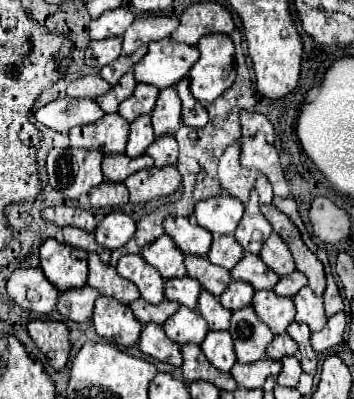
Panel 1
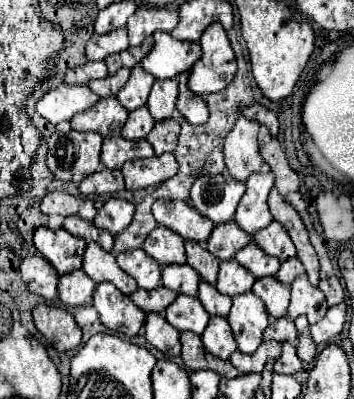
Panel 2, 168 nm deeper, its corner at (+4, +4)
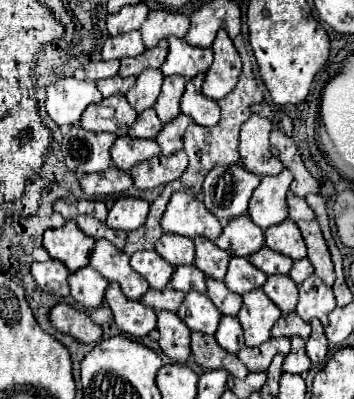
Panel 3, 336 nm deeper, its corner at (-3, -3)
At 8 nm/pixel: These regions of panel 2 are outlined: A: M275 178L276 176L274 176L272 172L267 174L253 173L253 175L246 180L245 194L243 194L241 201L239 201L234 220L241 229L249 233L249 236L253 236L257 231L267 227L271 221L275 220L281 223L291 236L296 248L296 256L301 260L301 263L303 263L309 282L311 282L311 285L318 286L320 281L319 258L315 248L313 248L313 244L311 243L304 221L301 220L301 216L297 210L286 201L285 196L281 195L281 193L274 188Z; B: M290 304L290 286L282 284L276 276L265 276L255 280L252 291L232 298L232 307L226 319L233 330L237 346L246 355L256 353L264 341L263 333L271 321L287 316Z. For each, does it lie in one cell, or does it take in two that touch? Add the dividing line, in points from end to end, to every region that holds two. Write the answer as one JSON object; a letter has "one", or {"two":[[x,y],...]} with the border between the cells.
{"A":{"two":[[273,187],[267,196],[267,203],[274,219]]},"B":{"two":[[251,291],[264,302],[265,311],[271,320]]}}

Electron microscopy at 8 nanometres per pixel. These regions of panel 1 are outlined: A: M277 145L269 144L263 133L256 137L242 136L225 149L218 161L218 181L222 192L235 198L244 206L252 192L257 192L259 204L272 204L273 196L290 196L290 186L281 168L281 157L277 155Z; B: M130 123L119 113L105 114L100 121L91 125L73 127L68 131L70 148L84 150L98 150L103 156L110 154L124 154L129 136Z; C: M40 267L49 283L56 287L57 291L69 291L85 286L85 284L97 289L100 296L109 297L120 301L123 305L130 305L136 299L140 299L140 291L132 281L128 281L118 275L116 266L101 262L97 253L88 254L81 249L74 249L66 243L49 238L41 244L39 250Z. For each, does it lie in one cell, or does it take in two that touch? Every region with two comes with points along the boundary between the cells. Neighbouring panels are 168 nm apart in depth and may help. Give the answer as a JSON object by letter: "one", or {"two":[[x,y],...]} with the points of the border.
{"A":{"two":[[238,139],[239,163],[247,168],[259,170],[266,177],[274,195]]},"B":"one","C":{"two":[[88,254],[87,269],[87,283]]}}

